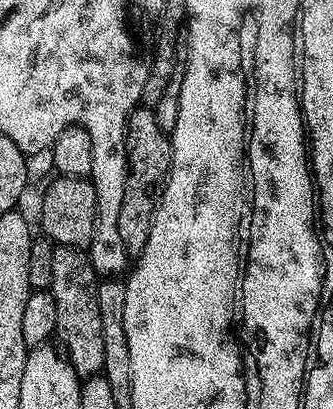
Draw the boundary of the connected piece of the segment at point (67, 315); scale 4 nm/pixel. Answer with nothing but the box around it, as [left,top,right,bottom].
[48,245,103,379]

